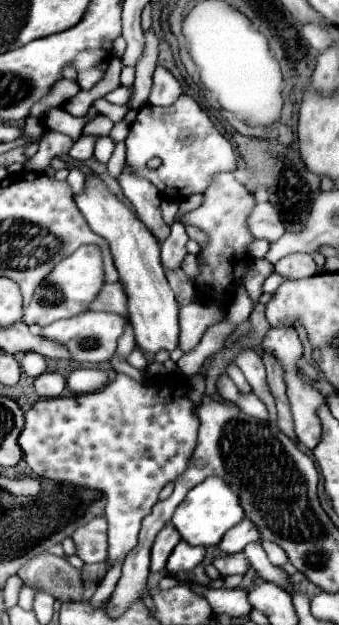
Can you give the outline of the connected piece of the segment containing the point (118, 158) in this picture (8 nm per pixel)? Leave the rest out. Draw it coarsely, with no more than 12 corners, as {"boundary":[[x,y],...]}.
{"boundary":[[125,144],[115,146],[107,162],[109,174],[117,178],[125,164]]}

